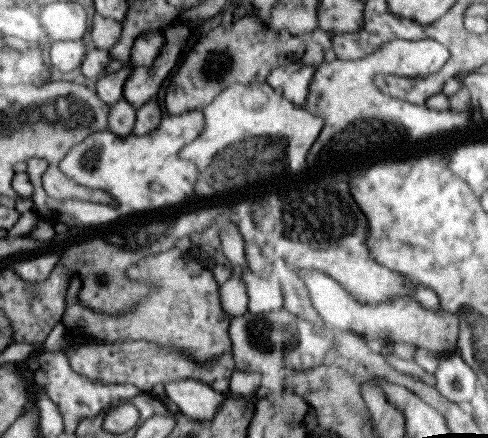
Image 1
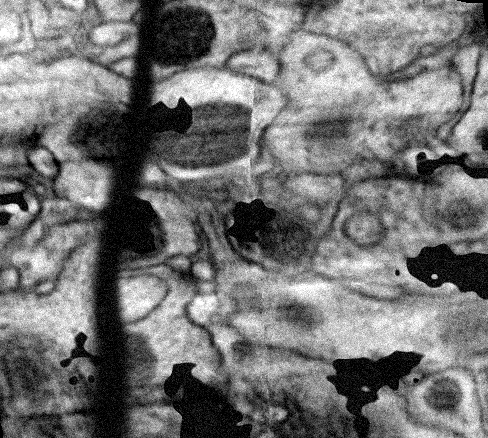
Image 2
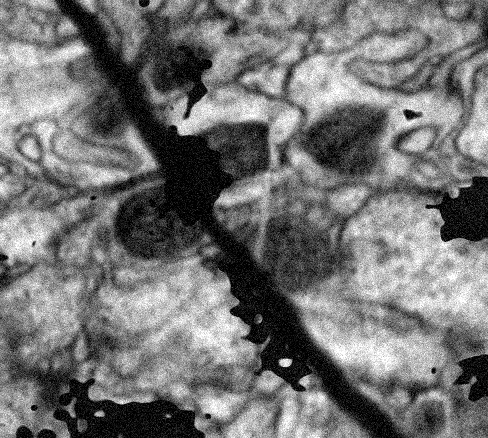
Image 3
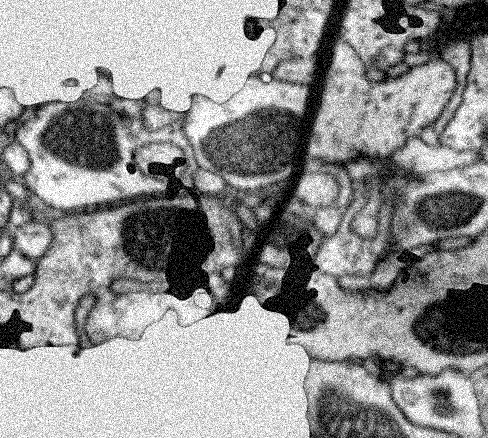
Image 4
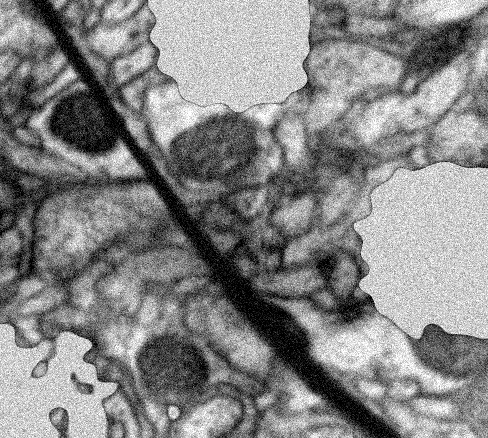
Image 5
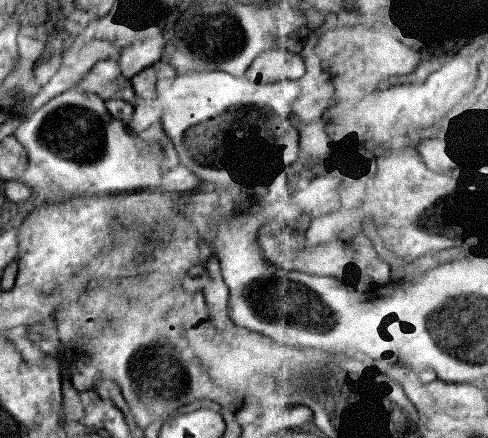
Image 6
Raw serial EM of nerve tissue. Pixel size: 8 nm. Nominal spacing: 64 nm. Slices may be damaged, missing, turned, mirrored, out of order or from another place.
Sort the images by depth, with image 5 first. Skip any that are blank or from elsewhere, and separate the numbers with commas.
5, 6, 4, 2, 3, 1

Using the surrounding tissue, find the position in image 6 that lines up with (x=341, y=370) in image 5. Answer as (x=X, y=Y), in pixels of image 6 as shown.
(x=365, y=350)

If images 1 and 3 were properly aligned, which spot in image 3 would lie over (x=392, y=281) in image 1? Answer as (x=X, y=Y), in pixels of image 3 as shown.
(x=375, y=313)

